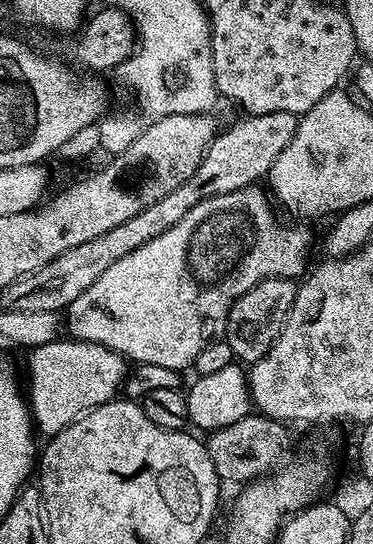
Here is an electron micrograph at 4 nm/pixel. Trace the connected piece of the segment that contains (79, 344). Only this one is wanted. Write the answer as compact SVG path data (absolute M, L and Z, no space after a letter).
M59 337L48 345L29 348L24 391L30 404L30 418L39 436L59 435L87 411L109 403L121 392L128 374L127 360L112 349L82 339Z

